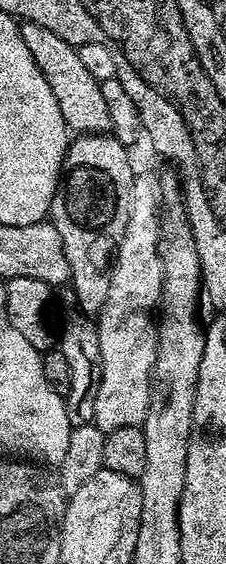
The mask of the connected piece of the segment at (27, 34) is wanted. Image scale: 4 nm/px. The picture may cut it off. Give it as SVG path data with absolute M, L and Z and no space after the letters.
M21 22L20 36L22 41L26 41L38 69L42 69L42 77L46 77L46 85L50 85L50 93L54 93L58 109L62 109L62 117L69 132L81 135L103 135L111 132L110 113L102 98L100 80L90 77L90 73L82 65L77 48L58 37L58 33L50 33L50 29L42 29L42 25L33 23Z

